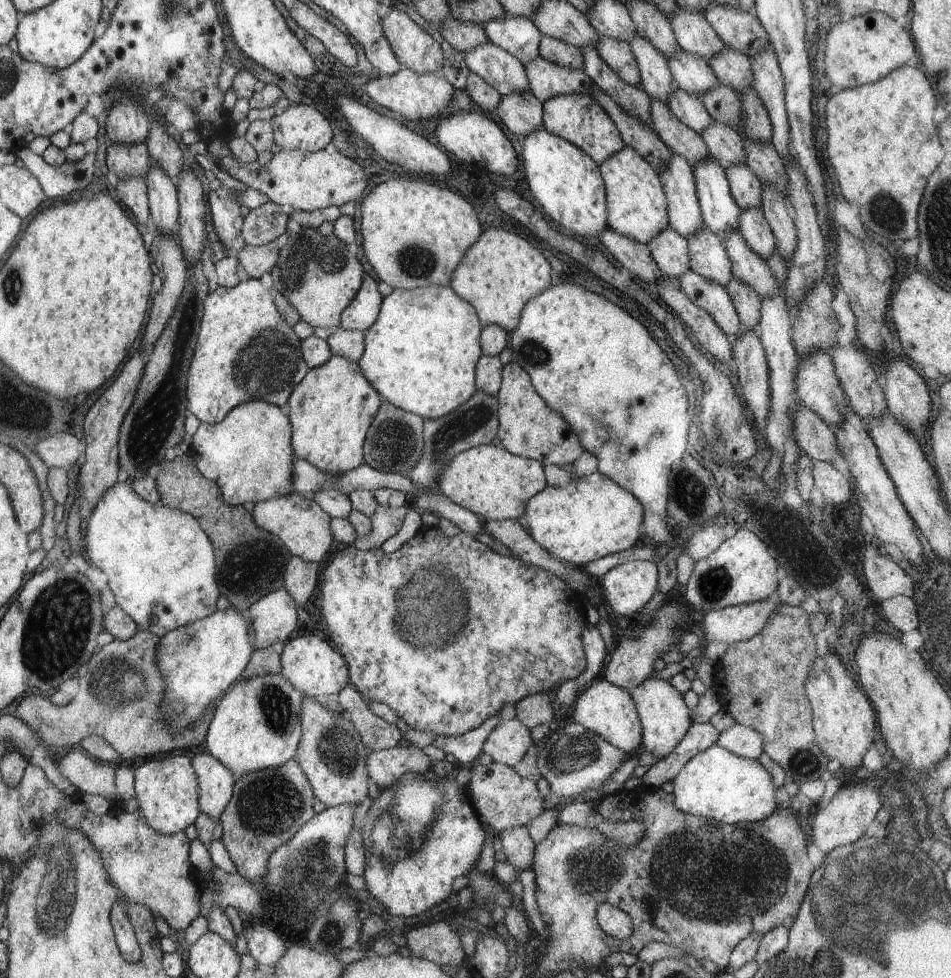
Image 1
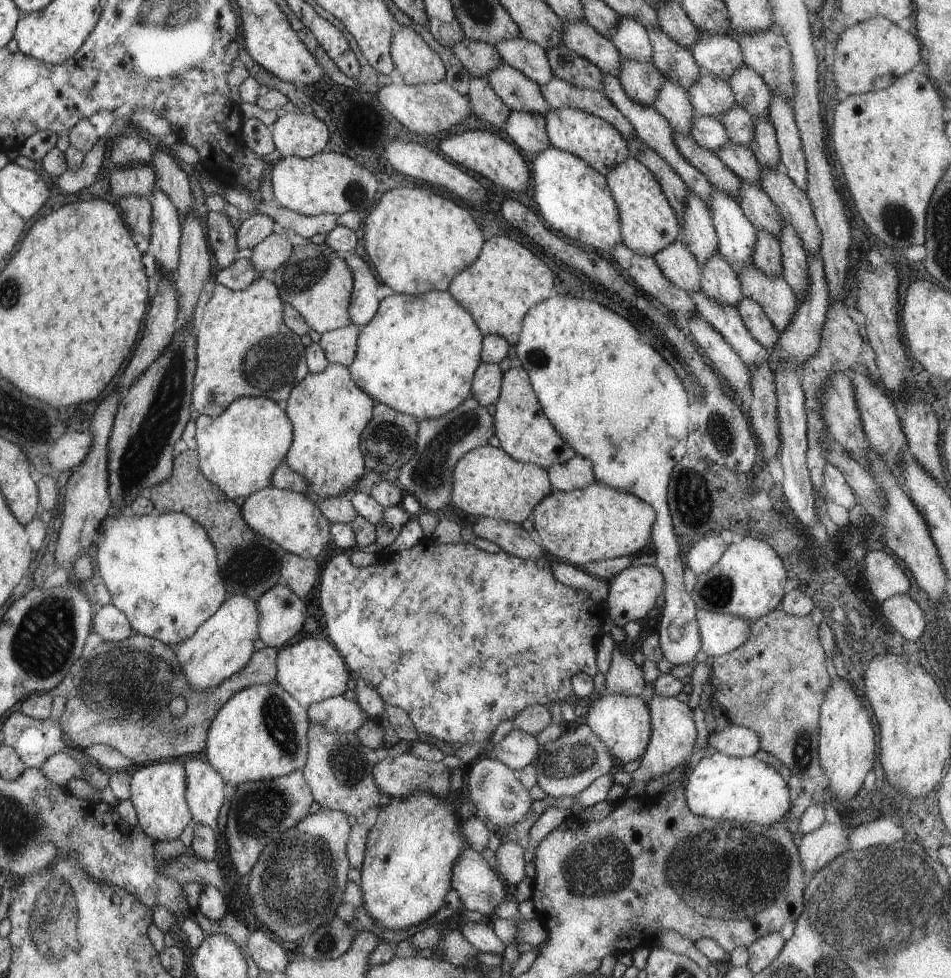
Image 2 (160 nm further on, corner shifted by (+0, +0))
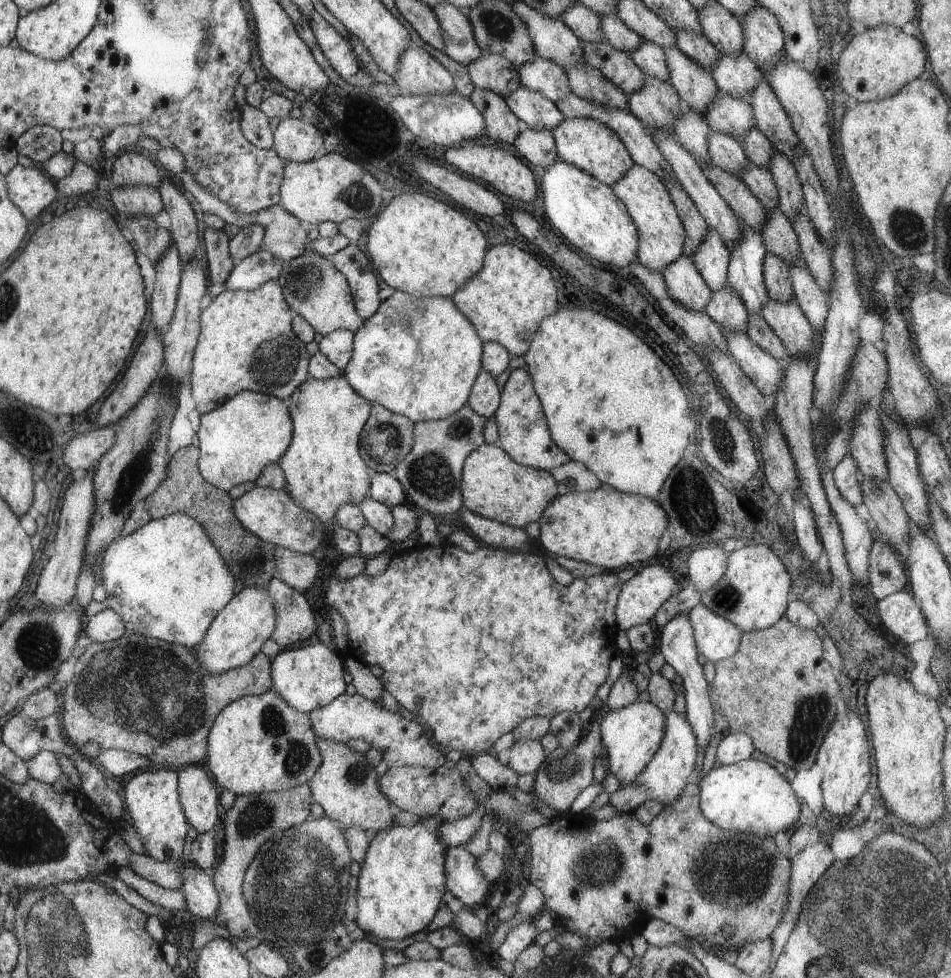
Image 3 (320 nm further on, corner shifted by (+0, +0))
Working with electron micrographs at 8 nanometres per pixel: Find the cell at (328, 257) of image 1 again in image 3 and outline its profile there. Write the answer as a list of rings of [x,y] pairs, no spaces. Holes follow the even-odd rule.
[[[306,250],[303,255],[296,257],[286,264],[286,268],[276,281],[278,281],[282,287],[285,287],[285,297],[287,298],[287,302],[290,303],[293,312],[302,315],[302,318],[305,318],[310,323],[310,326],[324,337],[327,334],[333,333],[335,330],[342,329],[355,333],[364,324],[365,320],[356,310],[346,277],[327,257],[321,257],[315,252]]]

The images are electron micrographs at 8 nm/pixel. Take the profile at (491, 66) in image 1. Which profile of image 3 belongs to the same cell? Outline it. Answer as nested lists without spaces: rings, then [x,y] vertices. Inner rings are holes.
[[[524,85],[518,87],[518,90],[515,90],[505,99],[510,110],[519,118],[524,127],[553,131],[565,119],[565,116],[560,112],[555,102],[548,100],[539,92],[528,90]]]

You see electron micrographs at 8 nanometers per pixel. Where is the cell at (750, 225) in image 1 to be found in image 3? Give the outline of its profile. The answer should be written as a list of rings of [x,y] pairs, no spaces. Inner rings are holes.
[[[767,253],[763,269],[764,282],[770,300],[779,303],[795,300],[787,262],[784,262],[775,254]]]

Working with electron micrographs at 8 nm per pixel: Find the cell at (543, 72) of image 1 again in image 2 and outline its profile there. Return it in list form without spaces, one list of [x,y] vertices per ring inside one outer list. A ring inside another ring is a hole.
[[[556,76],[540,88],[552,109],[572,107],[587,112],[609,122],[627,141],[635,138],[635,130],[630,121],[609,98],[605,98],[604,93],[575,87]]]

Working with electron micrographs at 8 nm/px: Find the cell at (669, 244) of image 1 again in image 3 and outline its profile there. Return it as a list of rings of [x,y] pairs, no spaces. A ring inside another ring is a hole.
[[[684,254],[662,272],[668,294],[694,312],[702,312],[710,302],[710,287],[705,284],[692,259]]]

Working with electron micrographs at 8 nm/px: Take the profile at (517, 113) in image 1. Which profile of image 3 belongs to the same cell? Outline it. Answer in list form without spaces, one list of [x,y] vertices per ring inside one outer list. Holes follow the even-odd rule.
[[[523,127],[513,145],[518,156],[532,166],[546,168],[558,160],[555,138],[548,129]]]

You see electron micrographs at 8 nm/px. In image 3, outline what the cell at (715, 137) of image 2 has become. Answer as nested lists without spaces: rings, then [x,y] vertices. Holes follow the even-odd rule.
[[[713,131],[708,139],[712,164],[719,166],[730,175],[738,176],[749,166],[749,158],[739,140],[727,134]]]

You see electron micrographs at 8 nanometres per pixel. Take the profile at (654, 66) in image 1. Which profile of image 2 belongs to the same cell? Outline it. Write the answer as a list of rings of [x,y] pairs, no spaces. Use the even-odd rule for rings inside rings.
[[[665,78],[654,108],[668,121],[674,133],[691,136],[694,110],[685,88]]]

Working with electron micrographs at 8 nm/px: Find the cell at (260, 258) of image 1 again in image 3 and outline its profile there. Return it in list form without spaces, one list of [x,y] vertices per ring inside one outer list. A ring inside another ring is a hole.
[[[273,206],[272,222],[265,226],[262,248],[282,259],[286,264],[306,252],[308,226],[293,214],[286,212],[282,206]]]

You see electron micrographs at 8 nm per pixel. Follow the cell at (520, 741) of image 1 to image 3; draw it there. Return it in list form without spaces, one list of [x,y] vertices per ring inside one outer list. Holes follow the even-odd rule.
[[[530,739],[516,741],[509,753],[510,761],[507,765],[519,775],[534,775],[547,757],[541,742]]]

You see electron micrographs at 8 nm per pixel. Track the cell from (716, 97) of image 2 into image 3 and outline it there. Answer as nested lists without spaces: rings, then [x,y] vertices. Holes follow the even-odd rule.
[[[720,92],[703,116],[712,132],[718,131],[739,141],[742,141],[747,131],[756,124],[750,102]]]

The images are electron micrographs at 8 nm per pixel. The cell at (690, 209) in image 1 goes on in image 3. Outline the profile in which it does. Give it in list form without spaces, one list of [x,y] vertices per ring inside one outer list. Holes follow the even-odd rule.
[[[709,228],[706,240],[693,254],[693,263],[712,292],[727,284],[730,257],[731,252],[723,238],[714,229]]]

